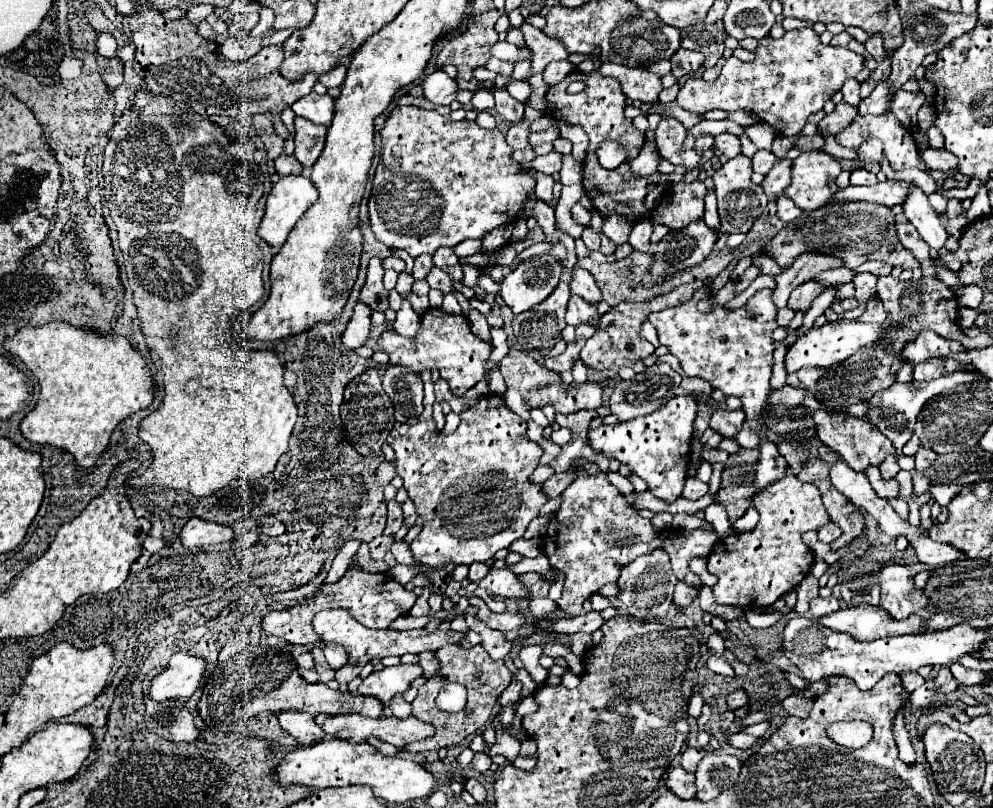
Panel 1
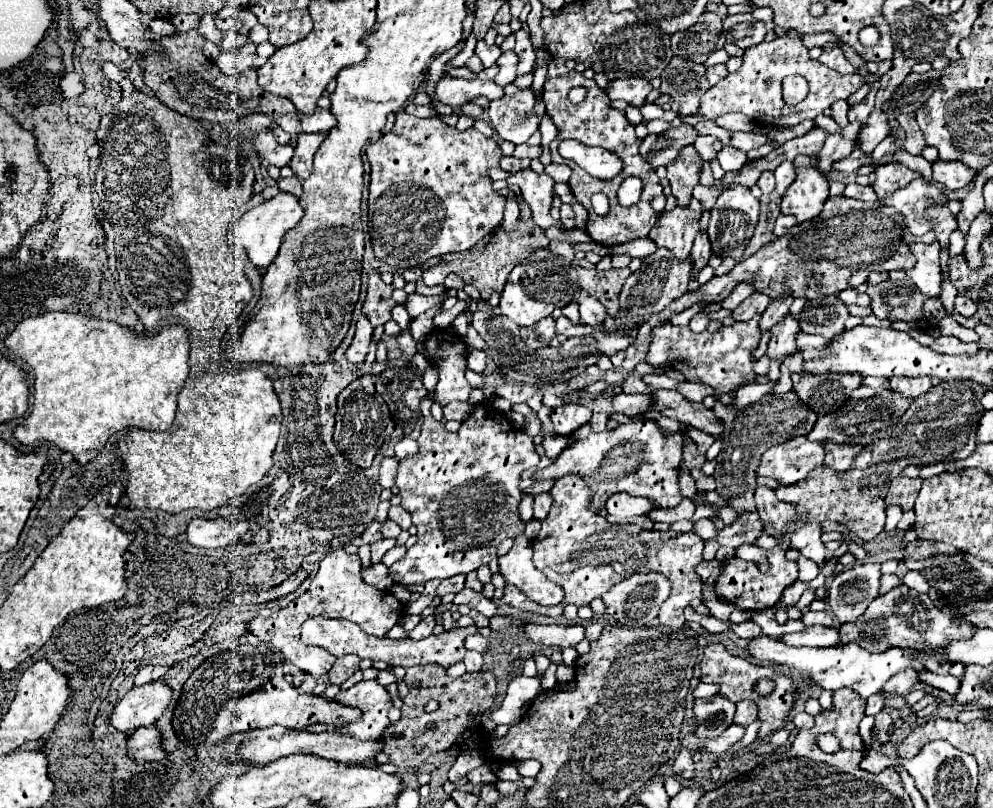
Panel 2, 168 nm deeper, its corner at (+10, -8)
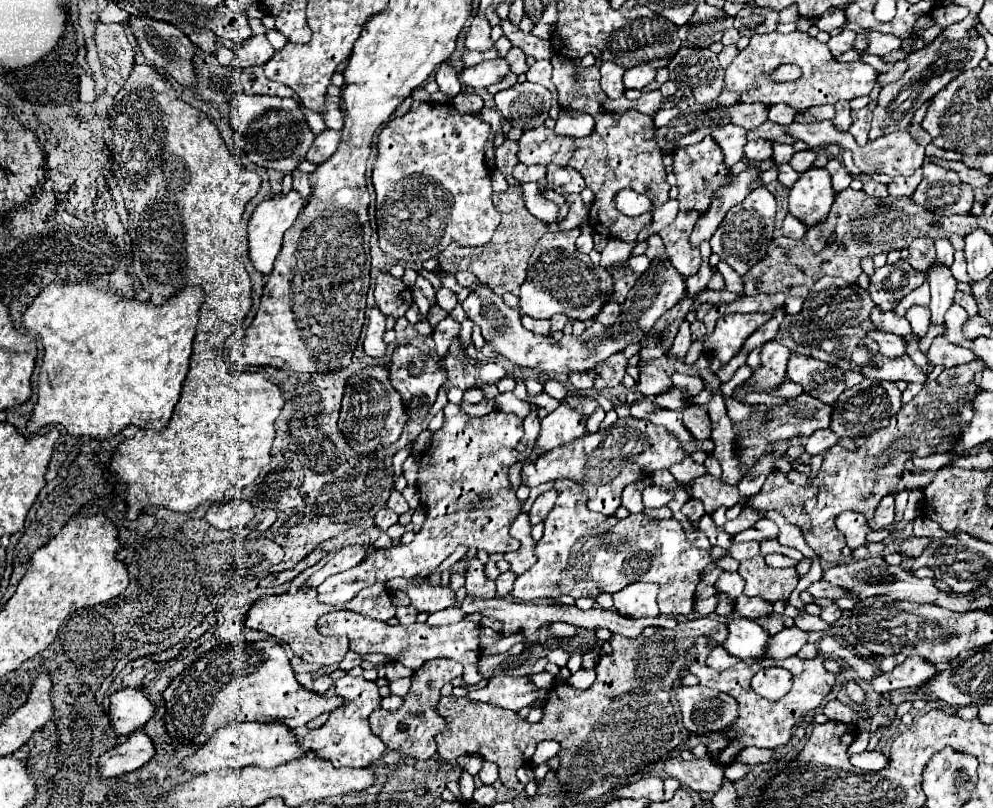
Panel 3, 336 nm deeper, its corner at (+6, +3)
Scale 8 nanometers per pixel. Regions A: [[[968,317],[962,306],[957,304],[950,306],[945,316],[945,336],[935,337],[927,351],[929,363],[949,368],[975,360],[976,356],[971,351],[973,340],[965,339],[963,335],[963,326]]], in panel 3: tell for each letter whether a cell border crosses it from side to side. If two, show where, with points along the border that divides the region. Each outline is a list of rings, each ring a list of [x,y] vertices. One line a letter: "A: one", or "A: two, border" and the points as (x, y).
A: two, border (944, 336), (950, 342), (970, 348)

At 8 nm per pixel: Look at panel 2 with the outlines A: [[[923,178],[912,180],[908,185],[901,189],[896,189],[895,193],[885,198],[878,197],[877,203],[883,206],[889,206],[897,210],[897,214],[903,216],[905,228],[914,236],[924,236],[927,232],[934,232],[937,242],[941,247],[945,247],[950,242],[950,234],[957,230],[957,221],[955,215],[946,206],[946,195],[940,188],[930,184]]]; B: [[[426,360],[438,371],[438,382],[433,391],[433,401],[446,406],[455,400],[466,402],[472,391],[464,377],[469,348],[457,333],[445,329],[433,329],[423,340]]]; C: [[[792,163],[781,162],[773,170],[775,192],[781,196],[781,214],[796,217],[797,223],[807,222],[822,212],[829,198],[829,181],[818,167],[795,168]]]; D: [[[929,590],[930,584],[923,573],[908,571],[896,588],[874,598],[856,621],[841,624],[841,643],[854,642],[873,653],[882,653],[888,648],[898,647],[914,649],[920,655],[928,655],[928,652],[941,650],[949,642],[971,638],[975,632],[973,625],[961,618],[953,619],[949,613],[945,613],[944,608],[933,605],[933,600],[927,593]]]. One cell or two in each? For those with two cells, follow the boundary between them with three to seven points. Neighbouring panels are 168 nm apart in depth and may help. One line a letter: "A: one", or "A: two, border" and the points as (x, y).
A: one
B: one
C: two, border (795, 168), (794, 179), (787, 186), (781, 197)
D: two, border (901, 583), (914, 589), (926, 593)

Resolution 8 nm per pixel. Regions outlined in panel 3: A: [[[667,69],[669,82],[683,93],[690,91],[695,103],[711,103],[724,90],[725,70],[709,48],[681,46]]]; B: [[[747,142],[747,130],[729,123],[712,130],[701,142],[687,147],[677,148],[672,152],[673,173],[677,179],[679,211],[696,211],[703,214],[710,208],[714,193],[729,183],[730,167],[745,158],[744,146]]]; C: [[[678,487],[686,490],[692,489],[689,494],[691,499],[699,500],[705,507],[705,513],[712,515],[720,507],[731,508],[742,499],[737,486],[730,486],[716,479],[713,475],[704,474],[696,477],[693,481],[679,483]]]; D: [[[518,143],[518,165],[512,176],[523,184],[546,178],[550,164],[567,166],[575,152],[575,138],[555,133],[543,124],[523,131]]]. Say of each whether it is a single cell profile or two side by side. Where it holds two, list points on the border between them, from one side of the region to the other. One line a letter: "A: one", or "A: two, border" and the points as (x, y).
A: one
B: two, border (710, 136), (723, 152), (723, 162), (729, 168)
C: one
D: two, border (518, 162), (543, 164), (546, 166)

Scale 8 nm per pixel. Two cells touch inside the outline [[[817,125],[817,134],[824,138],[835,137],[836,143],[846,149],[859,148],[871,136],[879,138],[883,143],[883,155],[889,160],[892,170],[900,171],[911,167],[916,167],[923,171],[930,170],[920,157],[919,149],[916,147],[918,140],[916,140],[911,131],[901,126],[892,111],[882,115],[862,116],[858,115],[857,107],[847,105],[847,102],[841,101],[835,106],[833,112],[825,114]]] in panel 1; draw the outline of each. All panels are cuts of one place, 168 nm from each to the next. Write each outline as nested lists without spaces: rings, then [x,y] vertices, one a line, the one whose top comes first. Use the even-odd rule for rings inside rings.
[[[847,102],[838,103],[833,112],[825,114],[824,118],[817,124],[818,132],[822,137],[835,137],[838,132],[850,126],[857,118],[857,107],[847,105]]]
[[[892,111],[882,115],[857,115],[855,121],[850,123],[850,126],[836,134],[835,139],[838,145],[846,149],[857,149],[871,136],[879,138],[883,143],[883,155],[889,160],[892,170],[900,171],[911,167],[916,167],[923,171],[930,170],[920,157],[919,149],[916,147],[918,140],[916,140],[911,131],[901,126]]]

